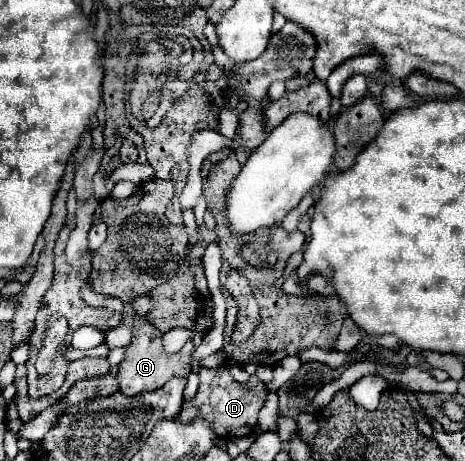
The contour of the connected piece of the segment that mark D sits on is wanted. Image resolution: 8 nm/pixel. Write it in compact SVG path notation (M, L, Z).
M226 367L200 369L198 377L198 393L190 401L184 401L178 421L188 423L196 417L204 417L212 425L214 433L224 439L244 437L244 435L252 433L256 427L256 421L258 421L258 413L266 401L266 391L264 391L262 383L258 379L252 379L248 385L236 383Z

